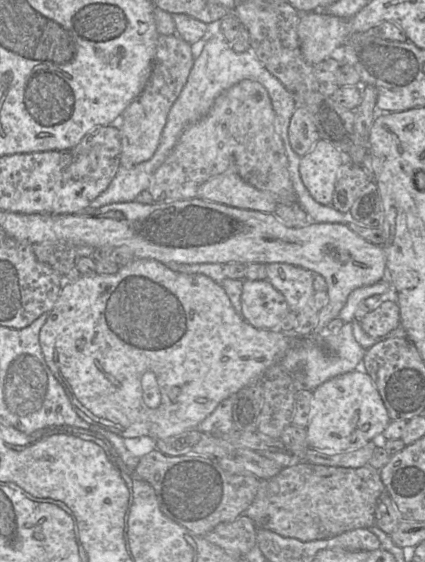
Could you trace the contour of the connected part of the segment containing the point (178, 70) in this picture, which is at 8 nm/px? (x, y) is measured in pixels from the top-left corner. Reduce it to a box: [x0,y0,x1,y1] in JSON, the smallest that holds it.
[115,33,194,168]

